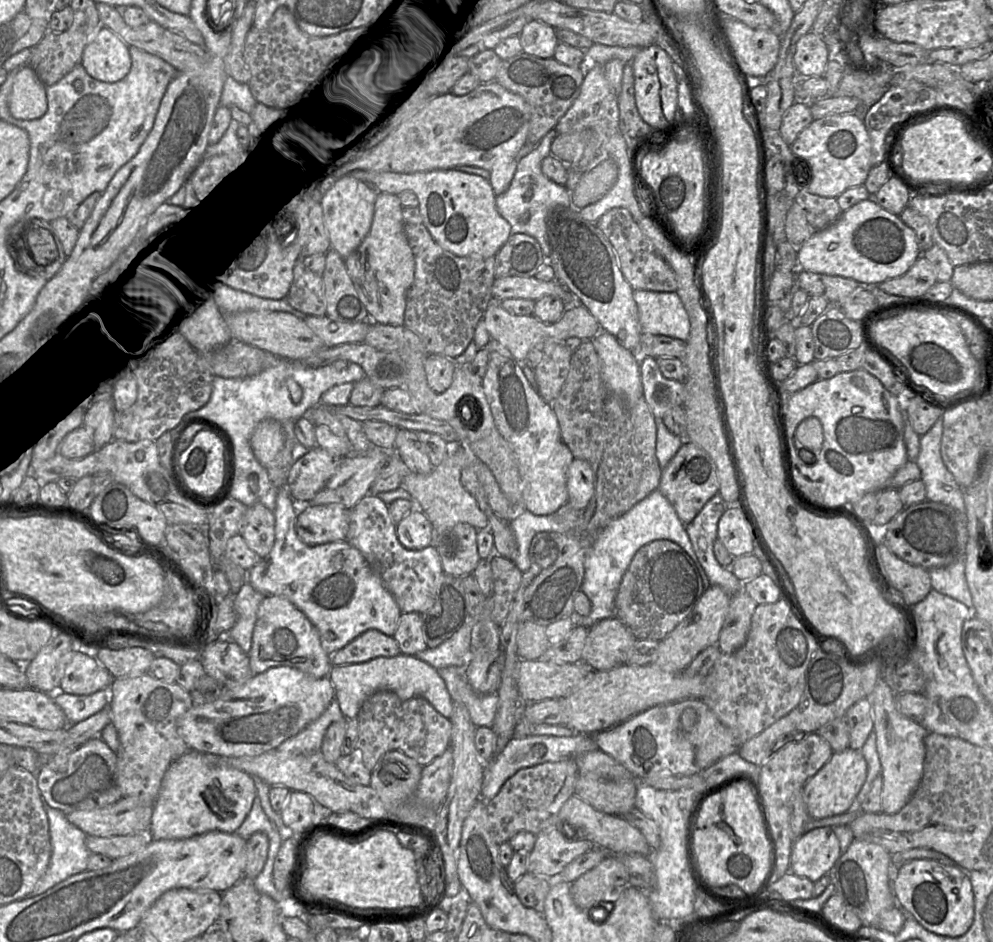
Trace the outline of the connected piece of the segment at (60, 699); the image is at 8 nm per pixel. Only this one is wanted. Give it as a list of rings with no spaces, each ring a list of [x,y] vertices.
[[[106,689],[90,695],[74,695],[57,690],[52,694],[52,698],[63,710],[68,724],[76,724],[109,705],[110,692]]]

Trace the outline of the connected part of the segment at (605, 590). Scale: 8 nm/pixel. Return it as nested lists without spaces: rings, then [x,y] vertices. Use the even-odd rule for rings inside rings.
[[[656,489],[629,511],[611,521],[595,538],[586,557],[585,574],[580,588],[590,599],[591,611],[586,616],[574,611],[570,618],[575,627],[590,628],[600,620],[615,616],[615,598],[623,575],[636,552],[655,540],[670,540],[679,545],[694,561],[702,578],[704,591],[711,586],[707,574],[693,550],[685,525],[680,521],[668,500]]]

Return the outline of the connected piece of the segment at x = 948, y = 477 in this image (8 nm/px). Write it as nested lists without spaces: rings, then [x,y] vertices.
[[[942,414],[934,425],[920,436],[920,450],[916,463],[925,485],[926,500],[945,504],[960,513],[965,513],[963,490],[945,466],[941,456],[943,434]]]

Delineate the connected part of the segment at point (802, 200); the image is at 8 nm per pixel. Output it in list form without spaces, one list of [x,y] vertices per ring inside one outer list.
[[[801,190],[794,202],[802,208],[814,231],[821,231],[830,226],[842,212],[836,198],[814,195],[807,190]]]

